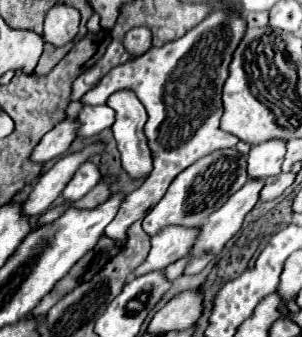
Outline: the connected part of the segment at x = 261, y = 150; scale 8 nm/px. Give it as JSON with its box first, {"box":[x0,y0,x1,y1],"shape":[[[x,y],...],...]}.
{"box":[248,141,284,179],"shape":[[[266,141],[250,149],[248,155],[248,177],[250,179],[268,179],[280,173],[284,159],[284,141]]]}

